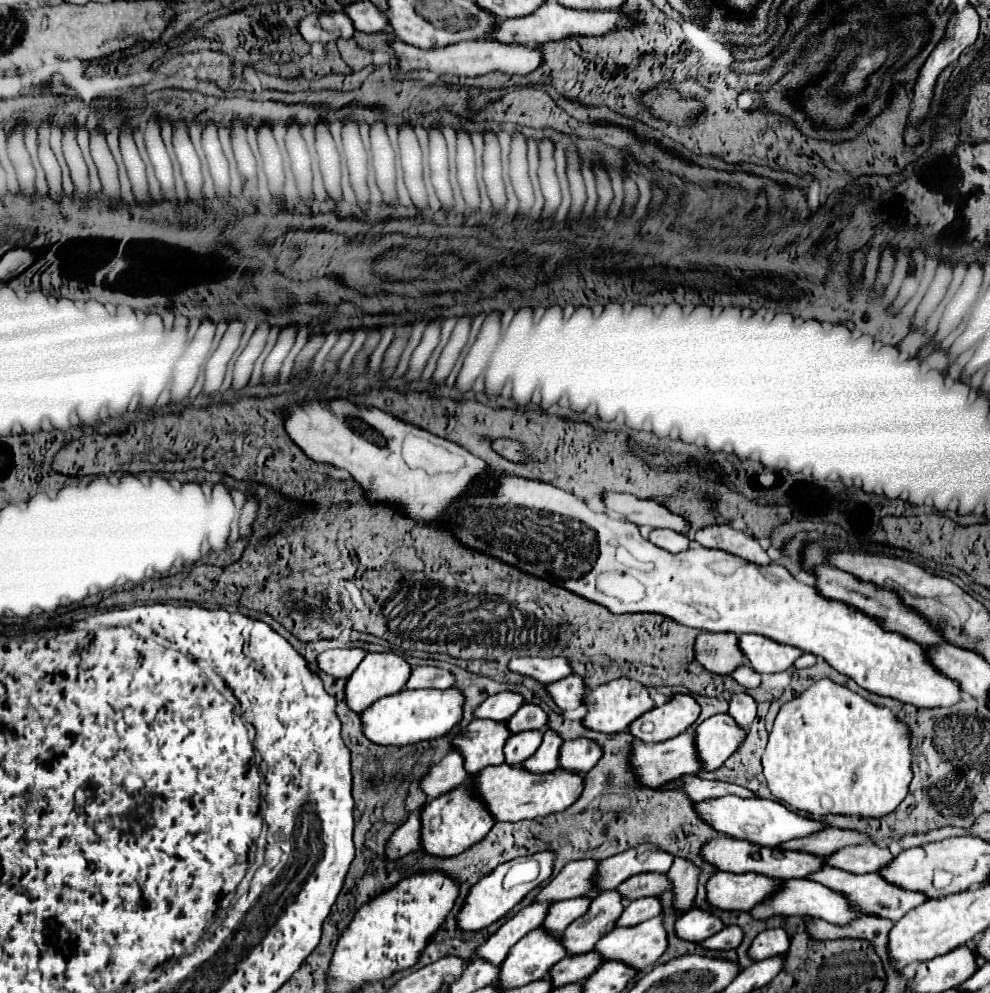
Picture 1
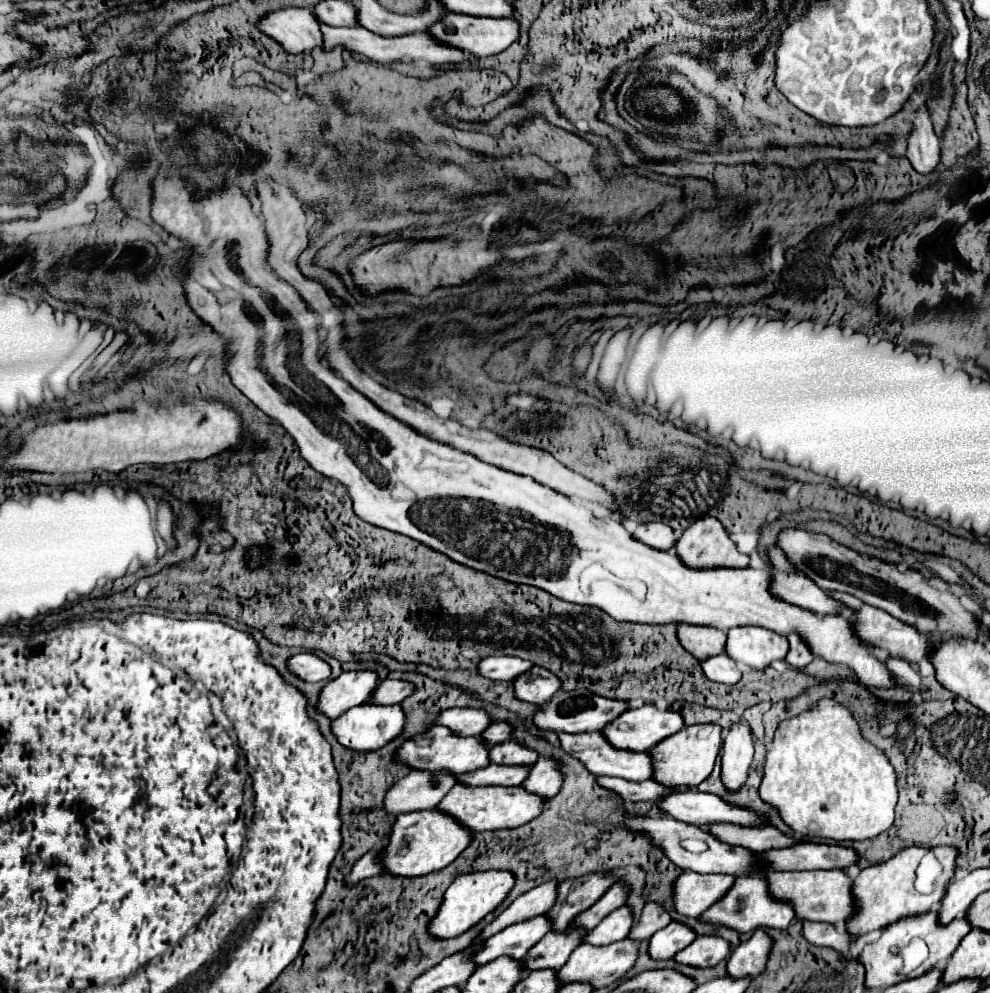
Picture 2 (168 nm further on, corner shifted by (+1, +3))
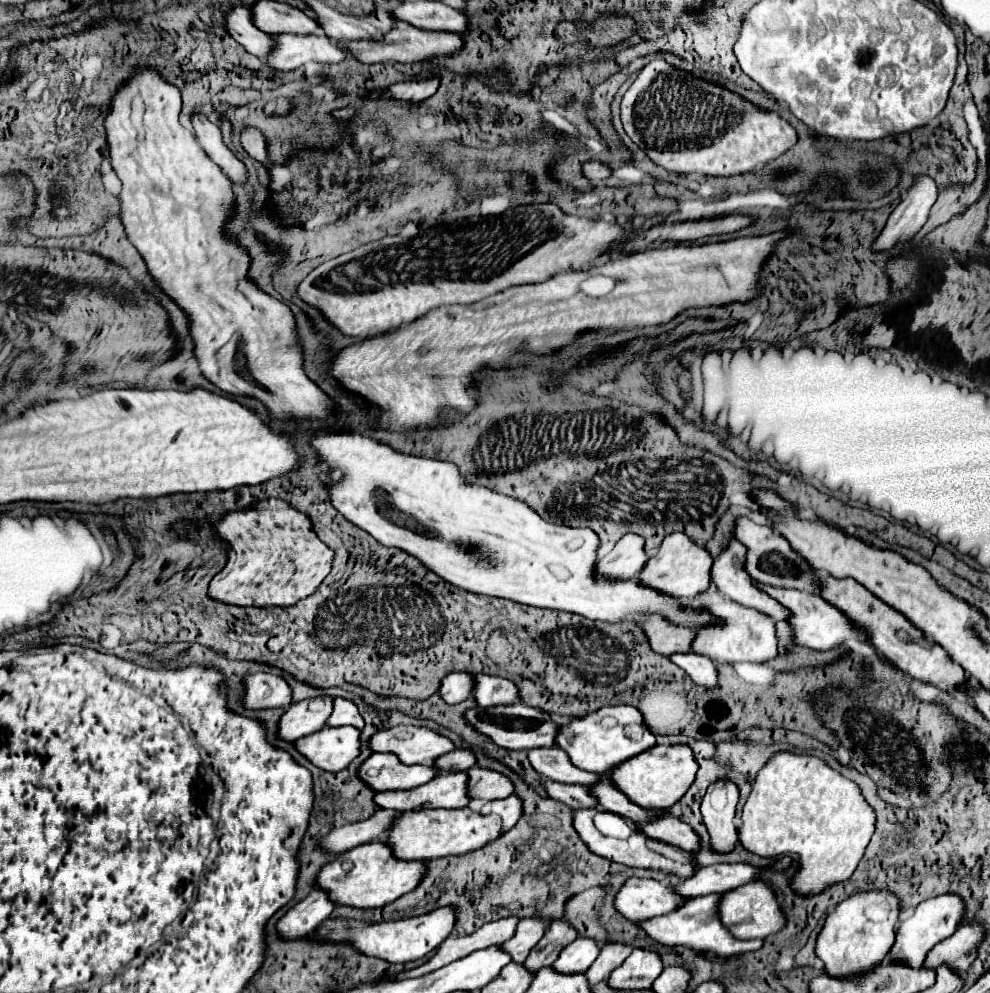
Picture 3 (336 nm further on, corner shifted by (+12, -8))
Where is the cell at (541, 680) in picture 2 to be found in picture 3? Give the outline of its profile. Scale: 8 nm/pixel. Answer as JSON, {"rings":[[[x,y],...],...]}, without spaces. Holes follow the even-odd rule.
{"rings":[[[477,674],[477,688],[475,688],[473,698],[483,708],[507,706],[521,700],[521,690],[517,688],[517,684],[513,684],[507,678]]]}

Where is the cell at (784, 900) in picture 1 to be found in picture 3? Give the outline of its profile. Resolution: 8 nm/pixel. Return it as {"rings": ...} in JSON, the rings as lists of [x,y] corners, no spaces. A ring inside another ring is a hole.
{"rings":[[[721,894],[697,896],[697,898],[687,900],[687,904],[683,904],[681,910],[677,910],[669,916],[657,916],[657,920],[647,920],[647,922],[637,922],[637,924],[651,938],[655,938],[661,944],[669,944],[669,946],[685,944],[685,946],[691,946],[695,950],[715,952],[719,956],[735,956],[735,954],[741,954],[741,952],[759,950],[763,946],[763,940],[739,940],[725,928],[725,924],[721,924],[719,902],[721,902]]]}

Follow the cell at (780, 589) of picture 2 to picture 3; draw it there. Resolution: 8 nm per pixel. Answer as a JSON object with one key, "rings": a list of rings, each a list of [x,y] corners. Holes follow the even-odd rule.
{"rings":[[[731,540],[727,550],[713,562],[713,584],[727,598],[741,606],[757,608],[761,614],[771,616],[775,622],[789,620],[791,610],[779,604],[767,592],[759,590],[755,580],[745,572],[745,556],[747,548],[741,542]]]}

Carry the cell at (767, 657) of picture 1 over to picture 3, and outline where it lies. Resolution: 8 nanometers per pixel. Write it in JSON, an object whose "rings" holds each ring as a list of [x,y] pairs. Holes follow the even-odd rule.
{"rings":[[[699,594],[693,600],[687,600],[685,606],[689,608],[719,608],[721,620],[725,624],[717,624],[715,628],[697,630],[697,640],[693,640],[693,652],[709,656],[711,660],[723,664],[735,662],[769,662],[777,658],[777,638],[775,638],[775,622],[765,614],[759,614],[753,608],[745,608],[733,600],[725,600],[719,594]]]}

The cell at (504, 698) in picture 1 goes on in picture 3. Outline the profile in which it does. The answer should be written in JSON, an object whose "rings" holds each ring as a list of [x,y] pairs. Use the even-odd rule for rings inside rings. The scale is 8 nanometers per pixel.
{"rings":[[[395,726],[371,738],[373,752],[395,752],[407,766],[433,764],[439,756],[455,750],[455,744],[425,726]]]}

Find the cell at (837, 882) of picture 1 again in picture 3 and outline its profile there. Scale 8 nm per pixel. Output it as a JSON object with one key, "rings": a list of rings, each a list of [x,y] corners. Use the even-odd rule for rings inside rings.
{"rings":[[[751,882],[743,884],[741,888],[735,888],[733,892],[725,892],[721,898],[721,922],[733,932],[733,936],[739,936],[741,940],[751,938],[767,938],[771,934],[777,934],[787,926],[785,912],[773,892],[773,888],[765,882]]]}

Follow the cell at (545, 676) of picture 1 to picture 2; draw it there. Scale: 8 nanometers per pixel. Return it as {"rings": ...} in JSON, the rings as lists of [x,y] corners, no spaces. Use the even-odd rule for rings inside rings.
{"rings":[[[484,657],[476,671],[478,675],[490,679],[490,681],[512,681],[520,673],[528,671],[532,667],[530,661],[518,659],[518,657]]]}

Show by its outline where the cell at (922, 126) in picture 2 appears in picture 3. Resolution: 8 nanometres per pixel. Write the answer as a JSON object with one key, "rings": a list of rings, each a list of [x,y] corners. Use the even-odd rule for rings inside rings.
{"rings":[[[917,174],[907,196],[893,210],[885,230],[873,244],[873,250],[889,250],[901,240],[911,240],[911,236],[925,224],[931,206],[937,200],[937,184],[927,174]]]}

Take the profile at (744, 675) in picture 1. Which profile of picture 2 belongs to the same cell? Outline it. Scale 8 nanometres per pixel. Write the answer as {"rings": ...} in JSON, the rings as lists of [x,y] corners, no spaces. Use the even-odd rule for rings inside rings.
{"rings":[[[714,655],[714,657],[706,657],[702,663],[702,669],[706,673],[706,677],[714,683],[724,683],[724,685],[736,685],[742,677],[740,669],[736,667],[736,663],[726,655]]]}

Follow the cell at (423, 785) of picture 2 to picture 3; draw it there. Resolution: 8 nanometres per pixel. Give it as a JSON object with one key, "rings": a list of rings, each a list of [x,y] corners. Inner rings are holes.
{"rings":[[[377,808],[371,818],[347,824],[343,828],[335,828],[333,832],[329,832],[329,836],[325,836],[321,840],[321,846],[327,852],[337,854],[337,852],[347,852],[347,850],[367,844],[367,842],[381,842],[389,836],[397,816],[401,816],[401,814],[395,810]]]}

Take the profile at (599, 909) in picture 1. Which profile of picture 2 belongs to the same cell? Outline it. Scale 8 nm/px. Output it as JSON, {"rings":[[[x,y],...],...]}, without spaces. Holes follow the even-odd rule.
{"rings":[[[570,929],[568,933],[560,931],[560,933],[546,933],[546,937],[542,937],[542,941],[538,941],[524,957],[524,965],[528,965],[528,971],[536,971],[536,969],[554,969],[558,971],[560,965],[564,965],[564,961],[568,959],[568,953],[572,953],[572,949],[576,945],[582,943],[586,931],[580,929]]]}

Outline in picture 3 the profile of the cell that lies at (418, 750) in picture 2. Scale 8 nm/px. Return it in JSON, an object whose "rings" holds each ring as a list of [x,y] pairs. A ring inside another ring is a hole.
{"rings":[[[393,752],[371,754],[371,758],[367,758],[359,768],[359,776],[377,792],[417,788],[433,780],[433,776],[437,774],[439,770],[435,766],[401,764],[401,760]]]}

